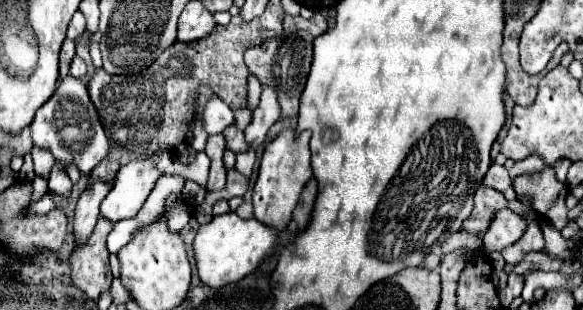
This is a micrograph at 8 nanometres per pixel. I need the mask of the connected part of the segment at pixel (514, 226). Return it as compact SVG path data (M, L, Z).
M508 209L506 211L498 211L498 215L494 215L494 223L490 223L486 235L484 235L484 247L488 251L502 251L504 247L516 243L522 233L526 231L526 217Z

